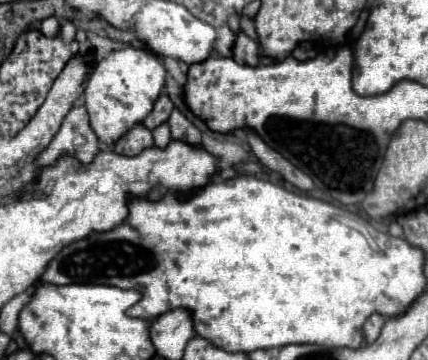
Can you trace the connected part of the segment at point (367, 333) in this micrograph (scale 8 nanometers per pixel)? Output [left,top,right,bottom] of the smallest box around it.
[363,313,385,343]

